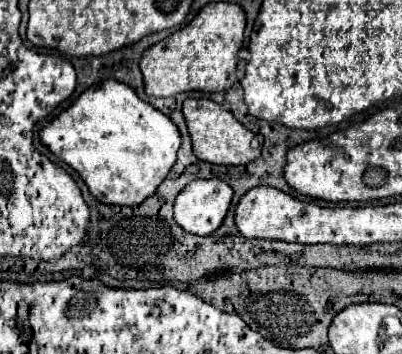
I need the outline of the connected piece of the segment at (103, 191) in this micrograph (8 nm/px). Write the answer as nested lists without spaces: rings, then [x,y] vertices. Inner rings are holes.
[[[113,78],[87,88],[71,106],[55,116],[39,132],[41,142],[65,164],[69,164],[87,184],[89,192],[103,204],[127,204],[135,206],[149,198],[157,186],[165,180],[175,164],[177,150],[181,146],[181,134],[169,116],[159,112],[149,102],[143,102],[135,90]]]

